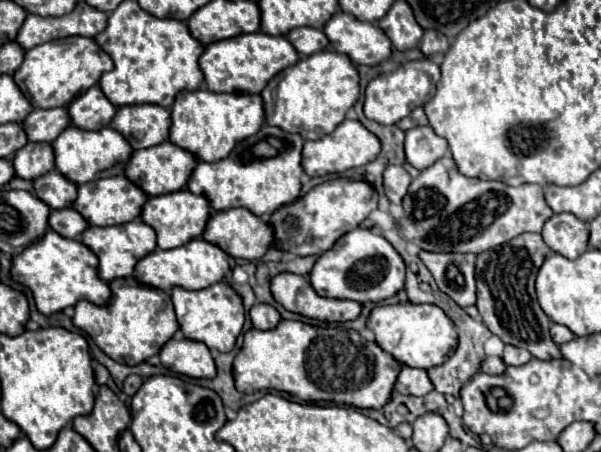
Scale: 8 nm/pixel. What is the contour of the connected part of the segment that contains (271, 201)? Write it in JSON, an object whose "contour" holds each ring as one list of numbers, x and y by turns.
{"contour":[[264,125,254,137,238,143,232,153,216,163,198,163,192,179,188,181,188,189,194,195,208,197,212,209,232,209,246,207,254,215,266,219,276,209,290,205,296,197,300,197,302,189,302,147,304,139,298,133,286,133,278,127]]}

